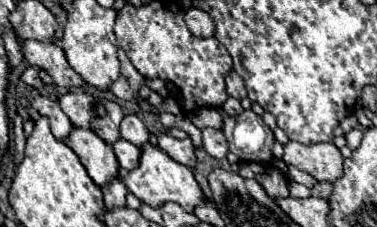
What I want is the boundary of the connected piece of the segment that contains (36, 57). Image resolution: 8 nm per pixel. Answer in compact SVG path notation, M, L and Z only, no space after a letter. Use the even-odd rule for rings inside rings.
M25 40L23 54L29 60L29 64L43 68L53 78L53 84L63 86L63 88L83 86L83 78L69 66L63 48L57 42L45 44L37 40Z

